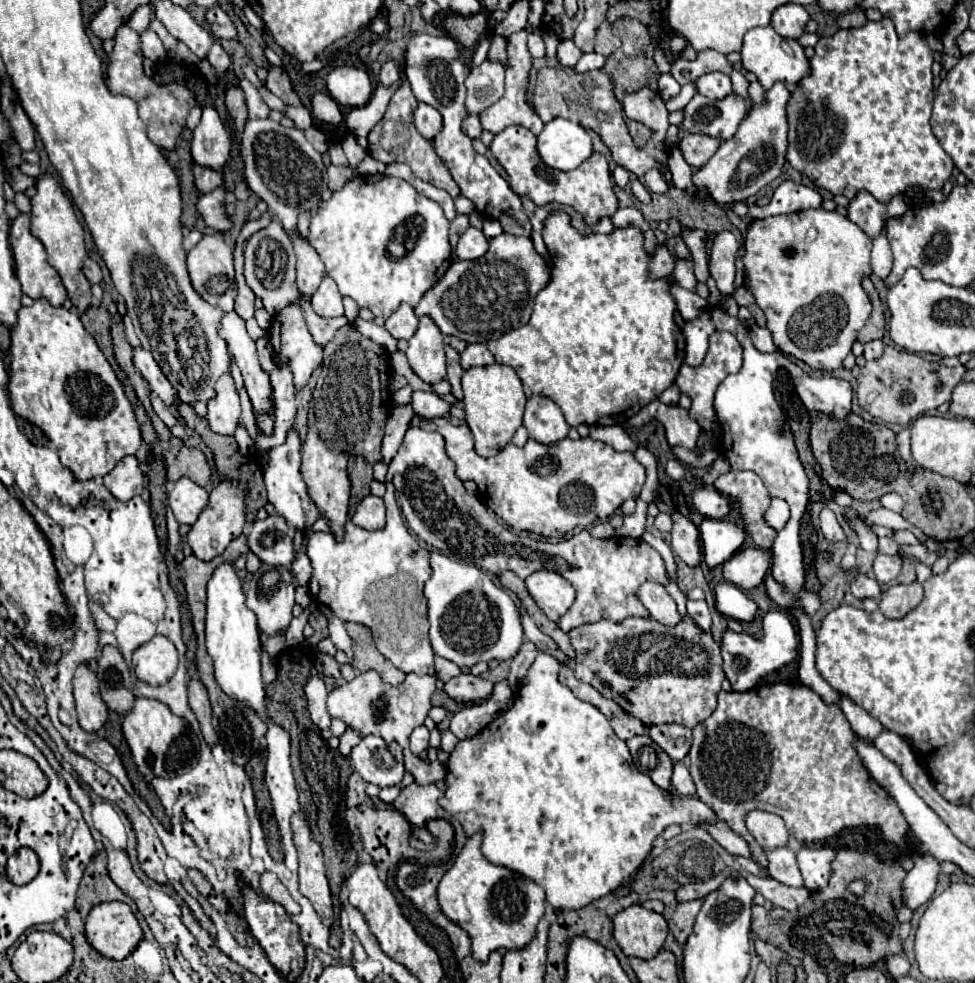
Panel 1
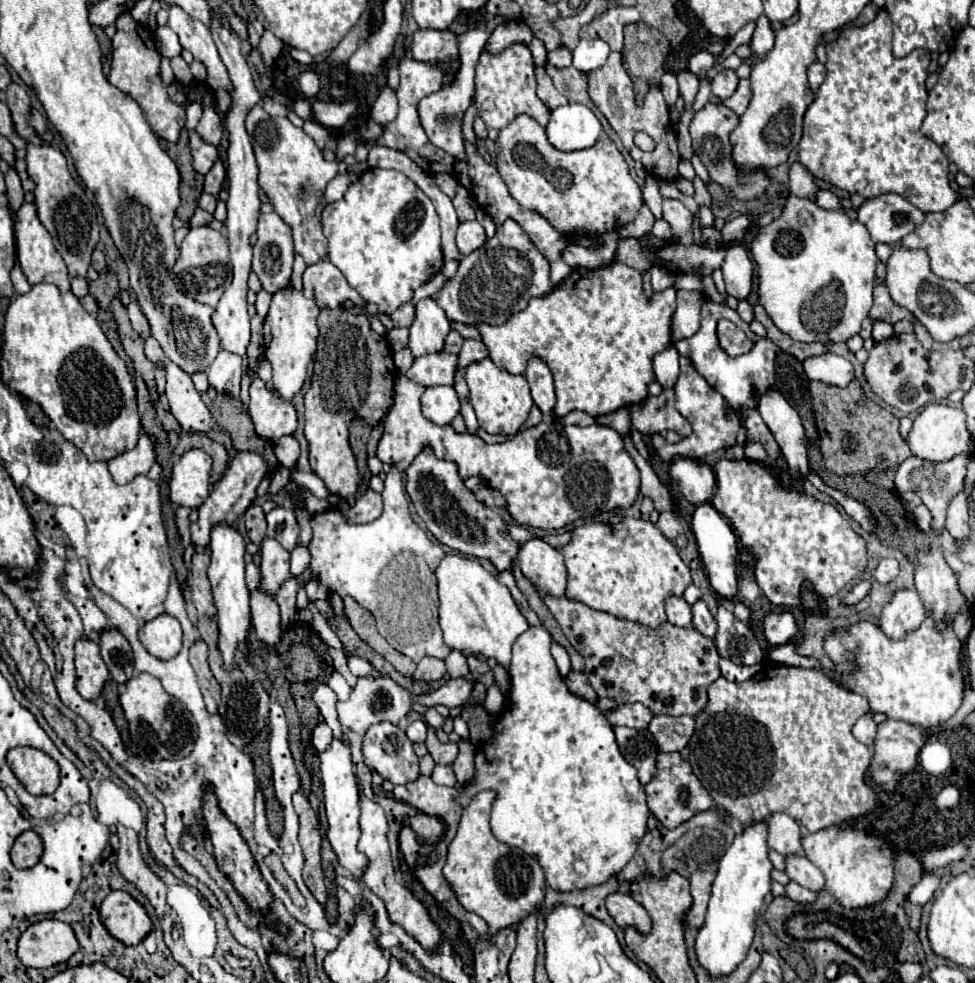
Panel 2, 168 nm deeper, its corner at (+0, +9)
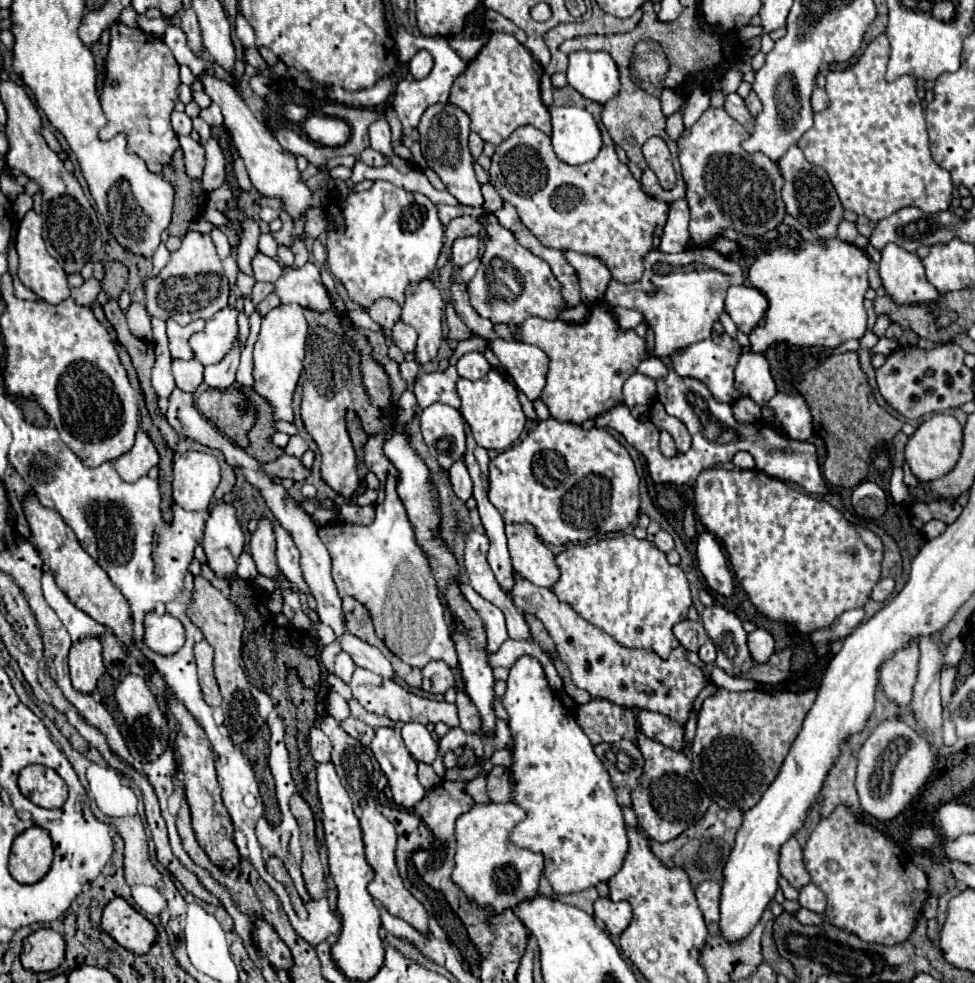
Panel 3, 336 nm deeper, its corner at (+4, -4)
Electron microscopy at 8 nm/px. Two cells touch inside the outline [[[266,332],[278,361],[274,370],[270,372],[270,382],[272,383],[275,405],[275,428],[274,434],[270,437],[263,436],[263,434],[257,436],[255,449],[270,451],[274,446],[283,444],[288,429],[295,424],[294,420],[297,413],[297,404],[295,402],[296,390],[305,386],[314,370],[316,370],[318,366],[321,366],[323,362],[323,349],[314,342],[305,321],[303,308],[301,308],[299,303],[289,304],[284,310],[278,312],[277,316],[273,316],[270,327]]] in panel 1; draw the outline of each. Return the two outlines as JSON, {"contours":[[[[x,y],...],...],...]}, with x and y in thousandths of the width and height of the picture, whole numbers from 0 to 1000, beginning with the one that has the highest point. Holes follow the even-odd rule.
{"contours":[[[[307,308],[296,309],[280,321],[277,333],[274,335],[275,345],[277,346],[281,359],[286,369],[293,370],[299,376],[303,396],[307,397],[316,390],[316,386],[331,368],[331,355],[325,352],[317,338],[313,327],[311,313]]],[[[284,369],[281,376],[277,378],[277,389],[281,405],[281,442],[279,444],[270,444],[266,442],[262,448],[262,457],[277,459],[283,453],[290,452],[293,440],[297,434],[303,431],[304,409],[303,409],[303,391],[299,376],[290,369]]]]}

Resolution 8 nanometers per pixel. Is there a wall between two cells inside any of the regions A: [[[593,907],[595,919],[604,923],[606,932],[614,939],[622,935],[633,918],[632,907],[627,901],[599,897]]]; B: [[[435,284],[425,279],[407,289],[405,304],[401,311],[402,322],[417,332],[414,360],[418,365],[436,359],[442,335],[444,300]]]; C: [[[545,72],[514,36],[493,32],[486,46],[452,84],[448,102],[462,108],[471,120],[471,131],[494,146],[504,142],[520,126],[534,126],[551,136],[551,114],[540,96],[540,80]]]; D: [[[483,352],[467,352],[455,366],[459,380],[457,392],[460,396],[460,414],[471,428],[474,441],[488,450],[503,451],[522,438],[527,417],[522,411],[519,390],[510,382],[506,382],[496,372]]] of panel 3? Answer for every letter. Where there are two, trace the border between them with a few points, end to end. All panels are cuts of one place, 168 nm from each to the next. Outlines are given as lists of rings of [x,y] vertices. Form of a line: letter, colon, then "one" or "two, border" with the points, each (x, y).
A: one
B: one
C: one
D: two, border (491, 369), (477, 379), (459, 377)

